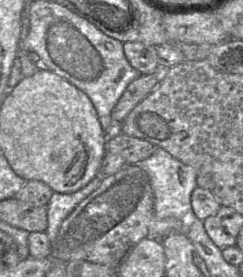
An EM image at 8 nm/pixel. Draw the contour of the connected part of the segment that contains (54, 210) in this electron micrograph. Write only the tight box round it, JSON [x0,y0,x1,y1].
[44,175,101,242]

